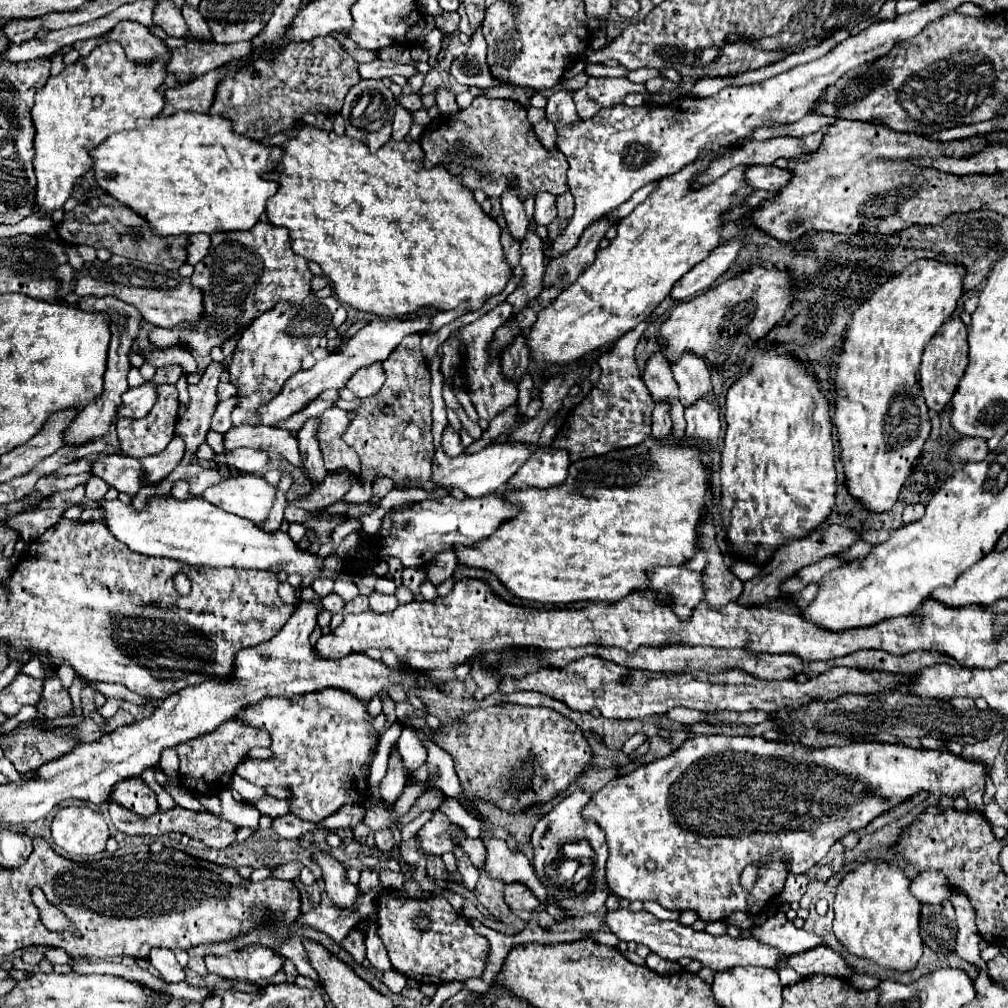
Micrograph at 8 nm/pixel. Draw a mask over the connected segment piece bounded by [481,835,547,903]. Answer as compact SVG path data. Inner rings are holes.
M485 835L481 839L485 841L485 847L487 847L485 873L491 879L497 879L501 883L523 881L533 893L537 893L537 897L539 897L541 903L547 899L547 891L545 891L543 883L535 877L529 859L521 851L511 853L509 847L507 847L507 843L503 839L497 839L497 837Z

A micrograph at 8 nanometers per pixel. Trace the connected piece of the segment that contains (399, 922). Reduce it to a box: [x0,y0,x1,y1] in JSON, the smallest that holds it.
[377,889,489,985]

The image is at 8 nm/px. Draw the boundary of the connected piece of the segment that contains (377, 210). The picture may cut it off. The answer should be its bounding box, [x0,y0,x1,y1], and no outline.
[267,127,513,319]

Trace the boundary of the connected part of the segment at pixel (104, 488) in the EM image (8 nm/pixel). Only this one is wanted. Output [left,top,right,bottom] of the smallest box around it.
[85,477,109,501]

